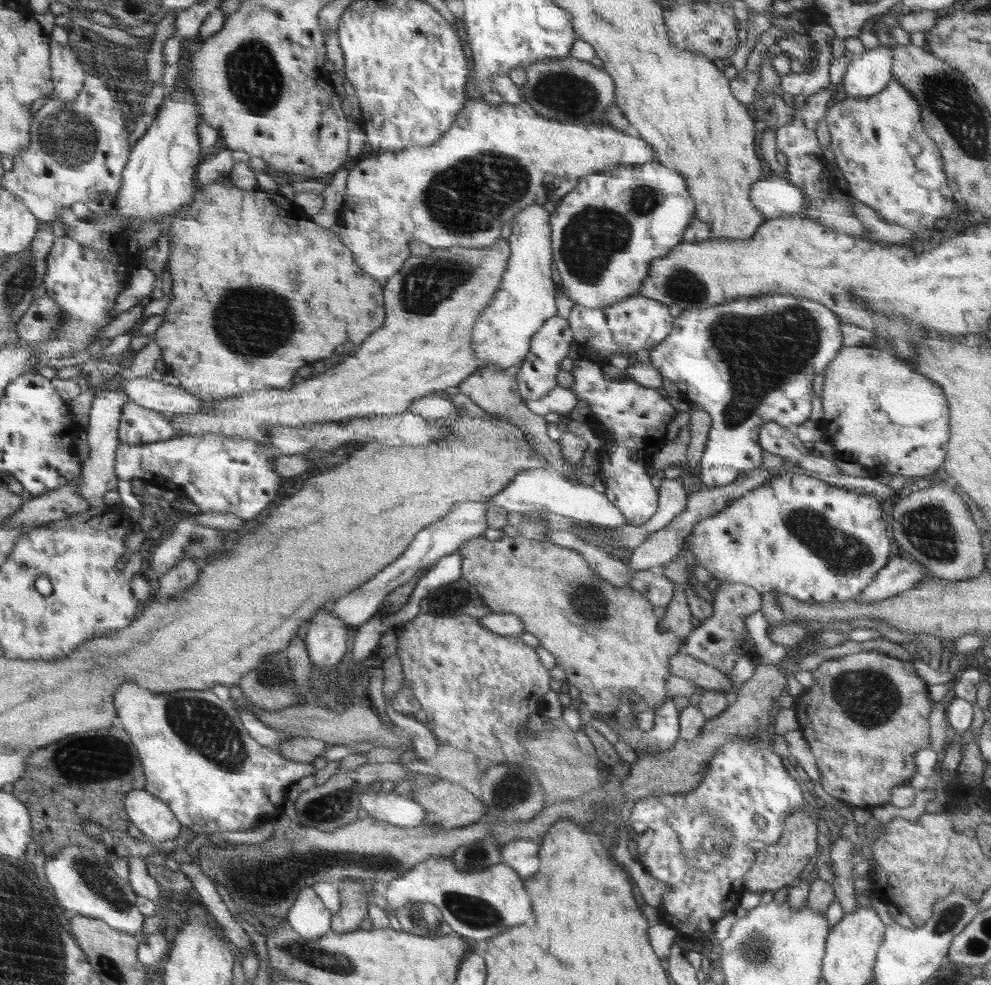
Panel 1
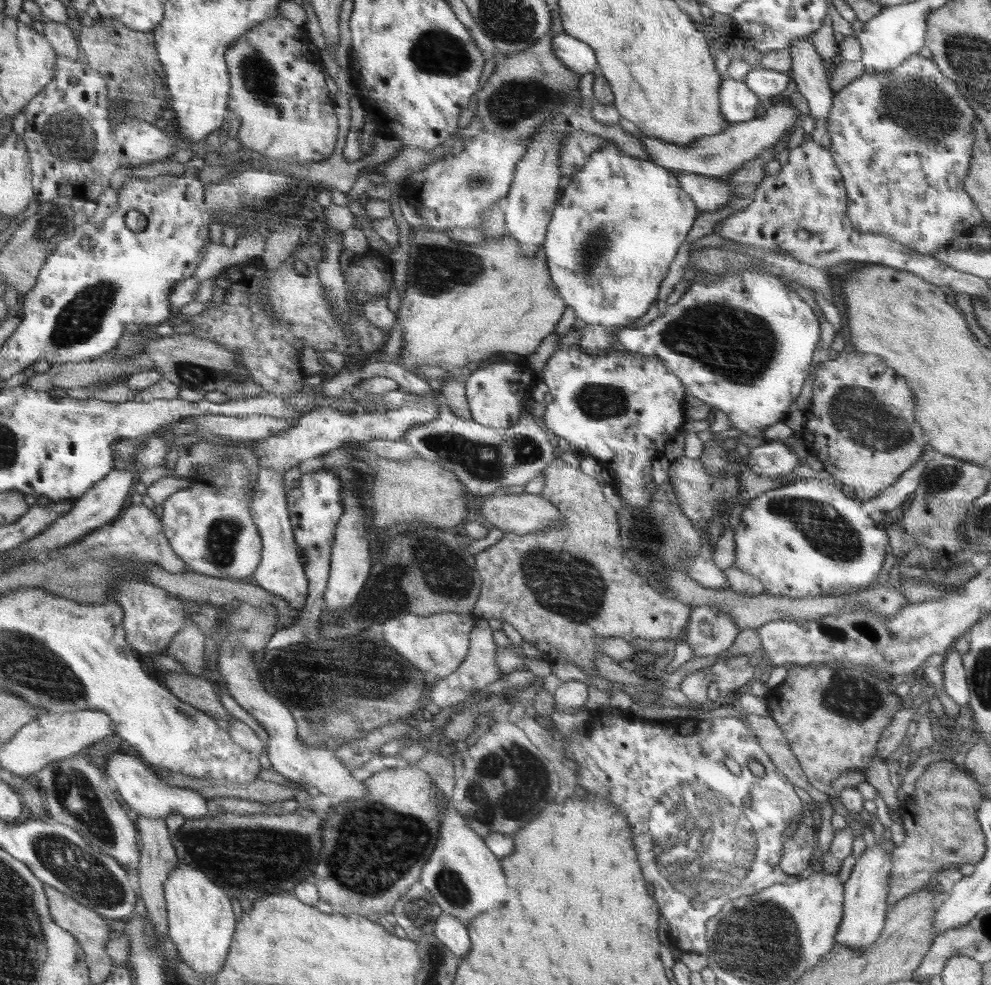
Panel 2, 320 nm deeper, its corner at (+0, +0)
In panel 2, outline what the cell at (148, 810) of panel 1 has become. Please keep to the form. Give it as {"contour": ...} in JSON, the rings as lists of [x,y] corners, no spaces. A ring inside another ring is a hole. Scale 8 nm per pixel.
{"contour":[[[124,752],[112,754],[112,758],[108,758],[105,769],[110,778],[114,780],[116,790],[119,790],[124,802],[140,817],[164,819],[171,814],[178,813],[186,819],[199,819],[208,813],[209,804],[204,795],[198,791],[166,784],[142,760],[130,756],[130,754],[124,754]]]}

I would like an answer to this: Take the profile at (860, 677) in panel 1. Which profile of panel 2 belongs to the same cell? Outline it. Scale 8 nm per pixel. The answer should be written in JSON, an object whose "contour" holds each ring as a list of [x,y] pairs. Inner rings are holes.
{"contour":[[[842,665],[792,666],[782,684],[769,689],[763,697],[768,703],[768,713],[782,729],[790,749],[797,758],[808,783],[826,794],[831,784],[842,773],[856,771],[865,774],[867,764],[877,753],[876,743],[894,715],[903,707],[902,698],[894,692],[890,678],[881,678],[868,669]]]}

